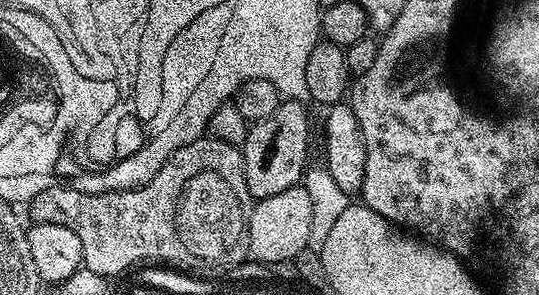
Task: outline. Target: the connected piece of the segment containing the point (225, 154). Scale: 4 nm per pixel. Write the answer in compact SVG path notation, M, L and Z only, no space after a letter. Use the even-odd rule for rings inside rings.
M202 137L183 145L159 169L159 177L147 189L87 193L58 185L38 193L27 204L33 223L63 225L83 241L83 267L106 277L121 275L128 267L153 265L155 257L171 257L171 203L179 185L197 171L217 169L227 181L235 183L235 191L247 187L243 173L243 157L238 144L222 139Z

